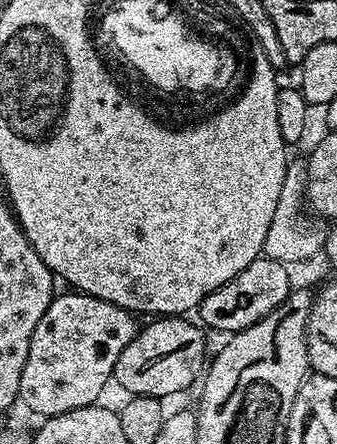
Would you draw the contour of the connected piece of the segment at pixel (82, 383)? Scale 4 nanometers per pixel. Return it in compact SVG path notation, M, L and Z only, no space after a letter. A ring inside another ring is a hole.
M65 290L62 296L61 293L54 295L47 306L47 314L39 318L39 326L35 326L35 334L31 334L27 366L23 366L23 378L19 378L20 403L25 403L37 418L67 414L71 410L98 403L105 387L113 380L115 362L119 362L119 354L123 354L123 350L127 350L129 343L137 337L137 320L138 317L126 308L103 302L94 296L86 296L84 292Z

